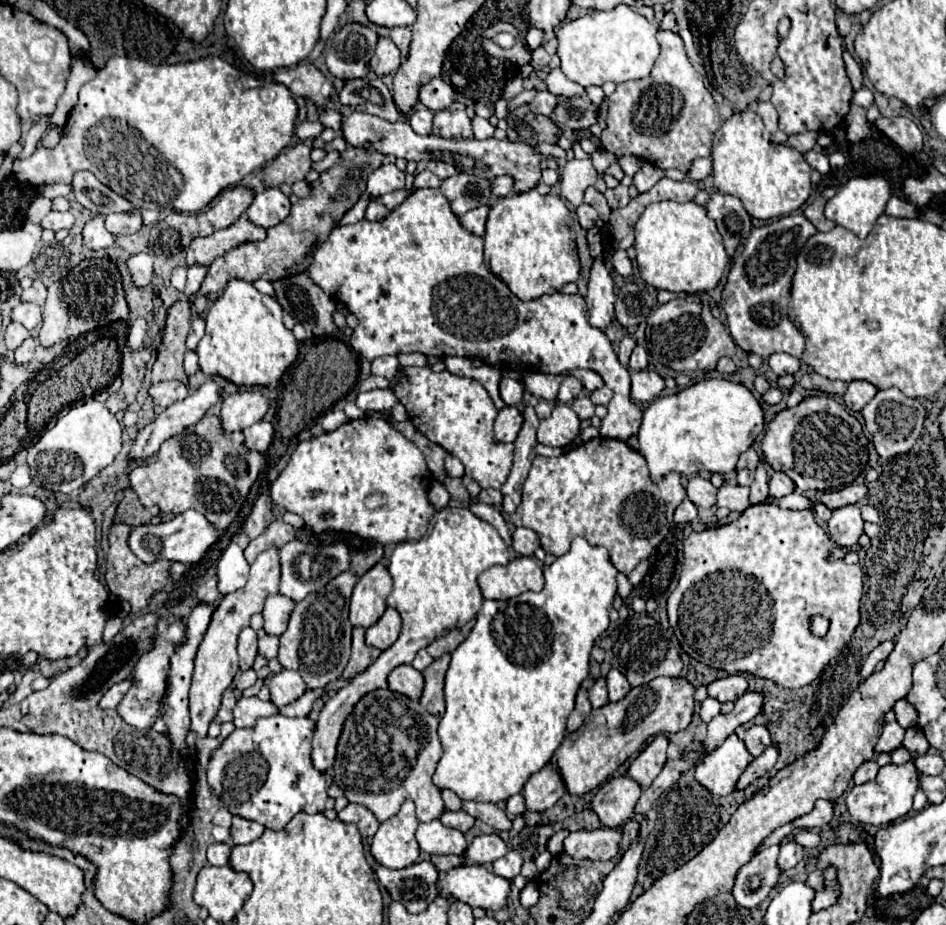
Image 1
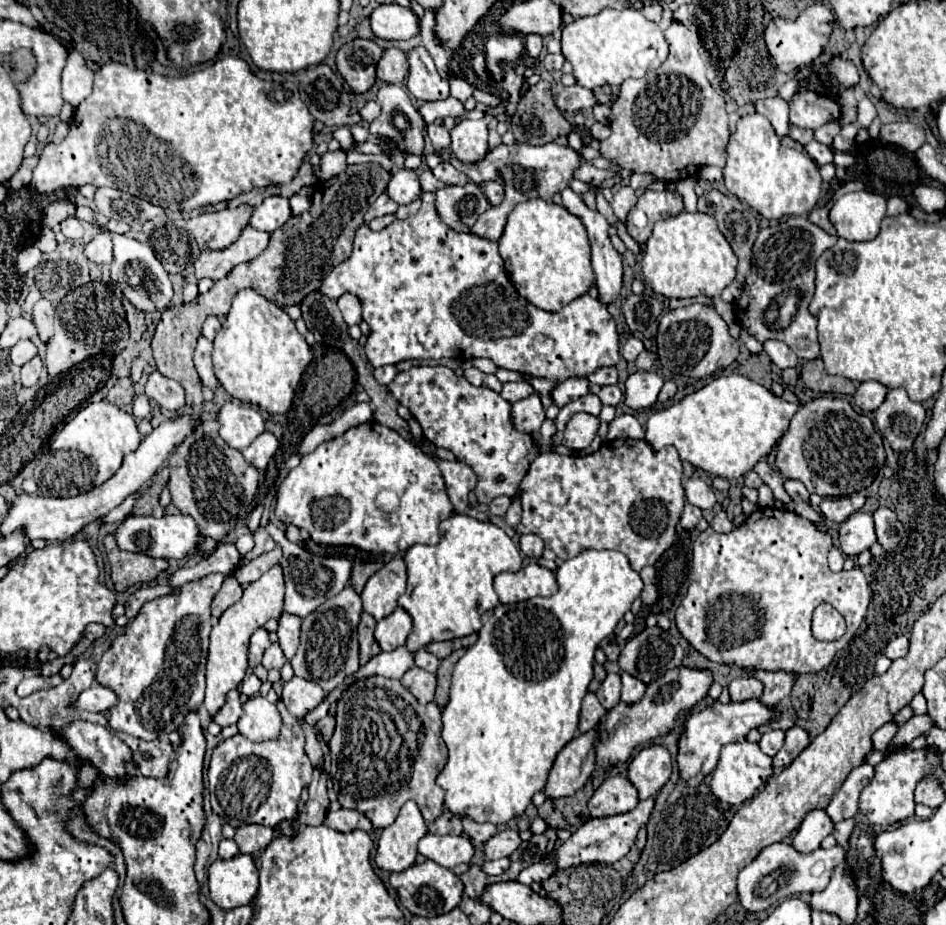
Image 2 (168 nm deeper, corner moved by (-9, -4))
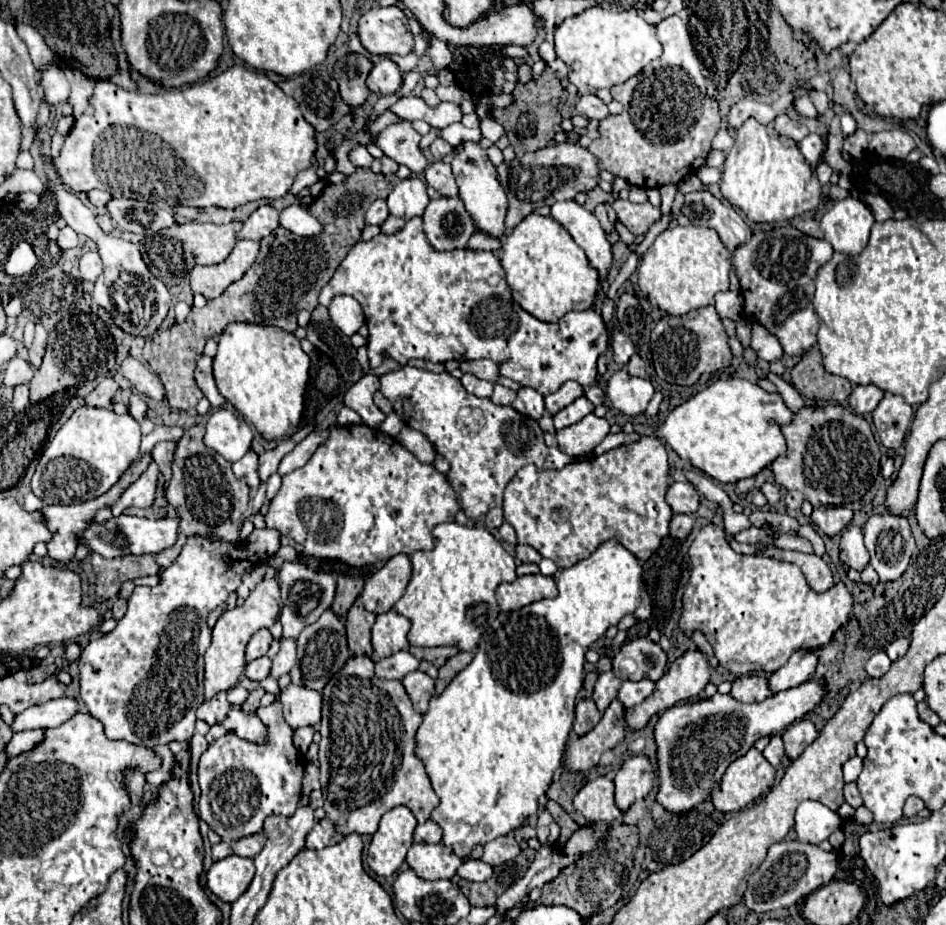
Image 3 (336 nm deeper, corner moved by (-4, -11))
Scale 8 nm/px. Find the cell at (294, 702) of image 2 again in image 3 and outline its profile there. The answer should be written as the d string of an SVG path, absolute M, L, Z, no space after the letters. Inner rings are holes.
M290 684L286 690L282 690L280 702L284 708L284 720L294 730L302 726L316 726L320 722L322 694L316 690Z

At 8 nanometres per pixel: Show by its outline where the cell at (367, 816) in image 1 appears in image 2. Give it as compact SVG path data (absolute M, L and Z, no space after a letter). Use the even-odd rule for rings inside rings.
M339 809L339 811L329 811L323 825L339 831L339 833L349 833L353 829L363 829L367 833L373 831L373 825L369 823L369 819L355 811L355 809Z

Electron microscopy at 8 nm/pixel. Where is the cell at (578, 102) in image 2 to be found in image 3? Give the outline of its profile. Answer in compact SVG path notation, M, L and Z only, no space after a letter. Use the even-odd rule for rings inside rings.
M586 94L586 96L580 96L576 100L576 112L582 114L582 116L588 116L590 120L604 120L608 116L608 108L606 104L594 96L594 94Z

